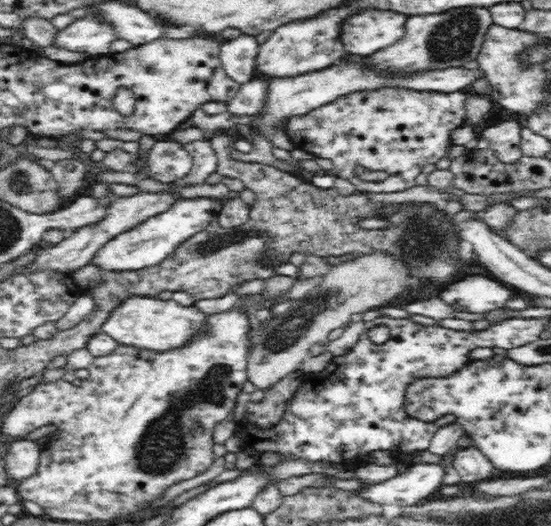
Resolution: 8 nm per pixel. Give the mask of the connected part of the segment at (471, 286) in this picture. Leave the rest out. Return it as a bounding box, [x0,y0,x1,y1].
[438,276,515,314]

